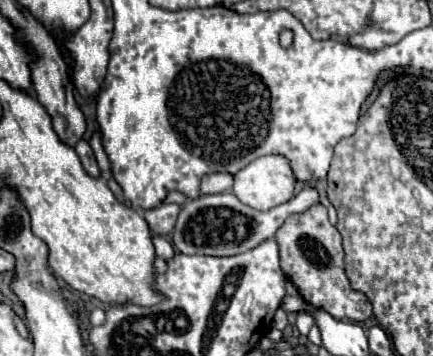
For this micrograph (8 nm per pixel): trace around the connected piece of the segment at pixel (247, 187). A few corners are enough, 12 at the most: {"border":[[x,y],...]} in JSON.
{"border":[[281,154],[235,174],[233,194],[255,210],[293,198],[295,176]]}

